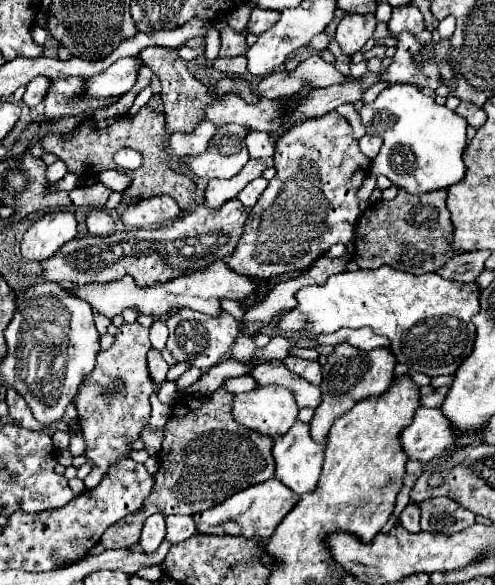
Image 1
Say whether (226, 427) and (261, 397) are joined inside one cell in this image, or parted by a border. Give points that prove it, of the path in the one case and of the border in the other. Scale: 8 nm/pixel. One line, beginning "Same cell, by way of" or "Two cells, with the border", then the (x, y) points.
Two cells, with the border (233, 394), (233, 419), (239, 425), (243, 425), (243, 427), (251, 431), (256, 431), (261, 433), (261, 435), (268, 435), (273, 438)

